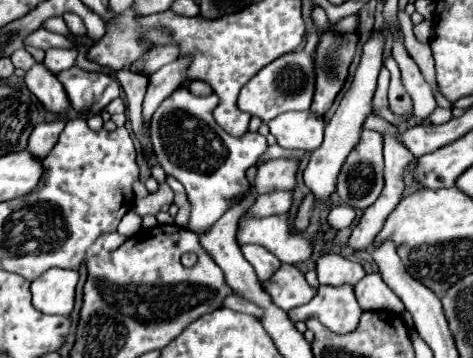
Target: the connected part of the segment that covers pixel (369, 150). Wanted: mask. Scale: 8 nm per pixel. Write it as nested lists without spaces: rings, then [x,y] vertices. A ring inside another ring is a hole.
[[[362,131],[360,141],[356,147],[350,151],[346,157],[340,175],[338,175],[338,185],[336,191],[342,199],[342,203],[356,207],[356,209],[366,209],[370,207],[382,193],[384,189],[384,161],[382,161],[382,135],[378,131]]]

